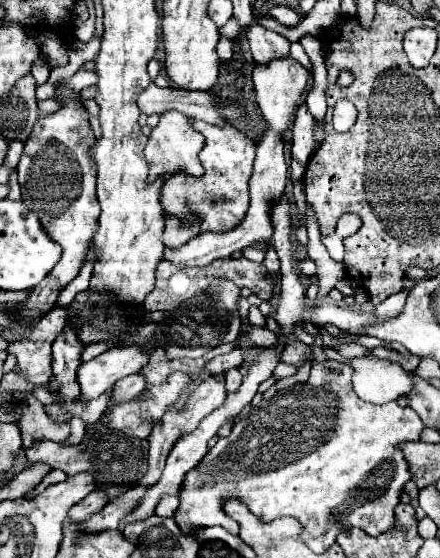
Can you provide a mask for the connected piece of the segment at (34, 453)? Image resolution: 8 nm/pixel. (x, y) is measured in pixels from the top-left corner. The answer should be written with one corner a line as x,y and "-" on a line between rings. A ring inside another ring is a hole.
96,421
86,427
86,435
76,445
62,445
54,441
40,441
38,445
30,447
26,451
26,457
30,461
42,461
48,463
54,469
62,469
68,477
78,473
90,473
96,479
96,491
102,491
108,495
110,501
132,489
148,471
148,439
128,437
126,433
118,429
110,429
108,423
-
94,429
94,433
90,433

